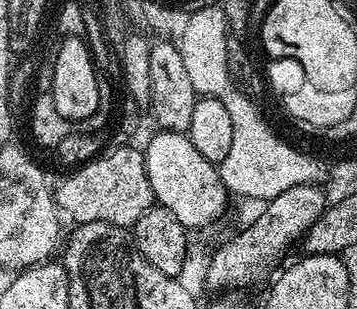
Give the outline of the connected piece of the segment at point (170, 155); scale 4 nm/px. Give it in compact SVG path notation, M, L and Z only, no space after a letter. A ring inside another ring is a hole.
M160 130L143 147L144 165L150 176L152 197L159 205L174 212L186 228L208 226L228 206L230 195L222 184L220 171L194 144L187 133L175 134L169 130Z

